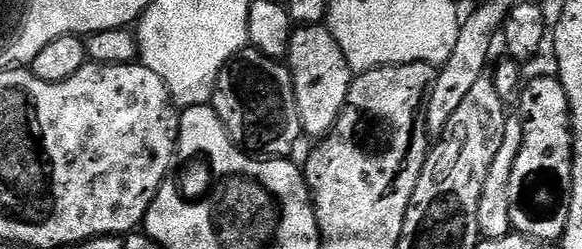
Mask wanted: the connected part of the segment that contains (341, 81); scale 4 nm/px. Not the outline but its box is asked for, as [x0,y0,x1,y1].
[287,24,355,138]

